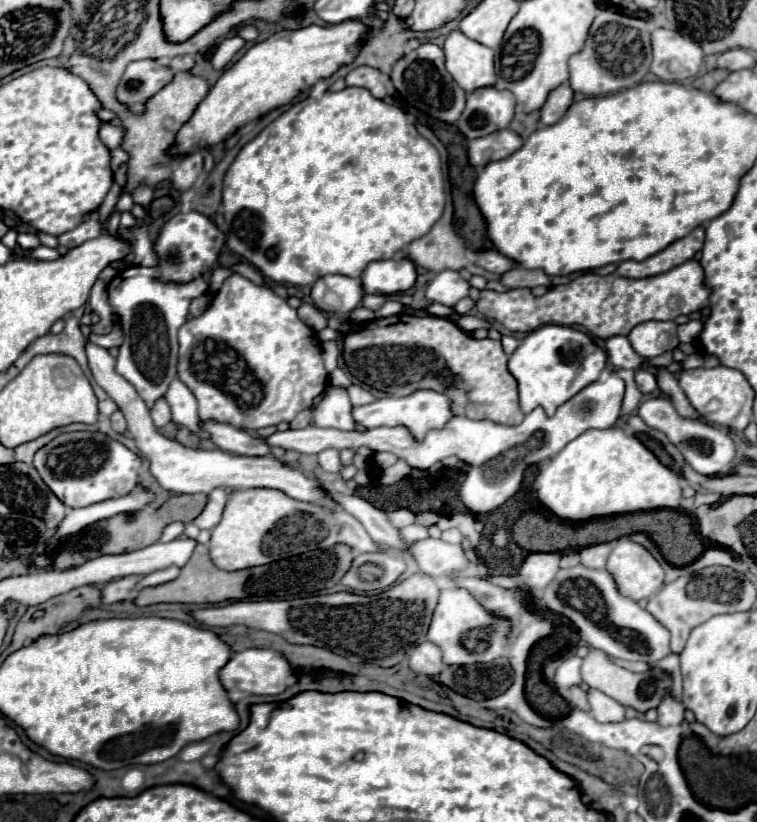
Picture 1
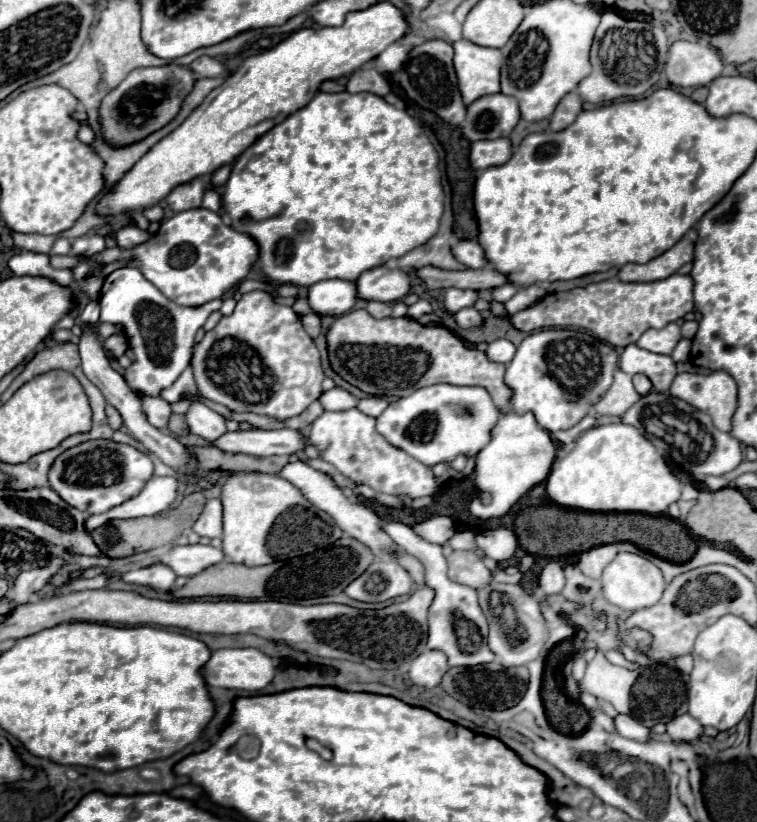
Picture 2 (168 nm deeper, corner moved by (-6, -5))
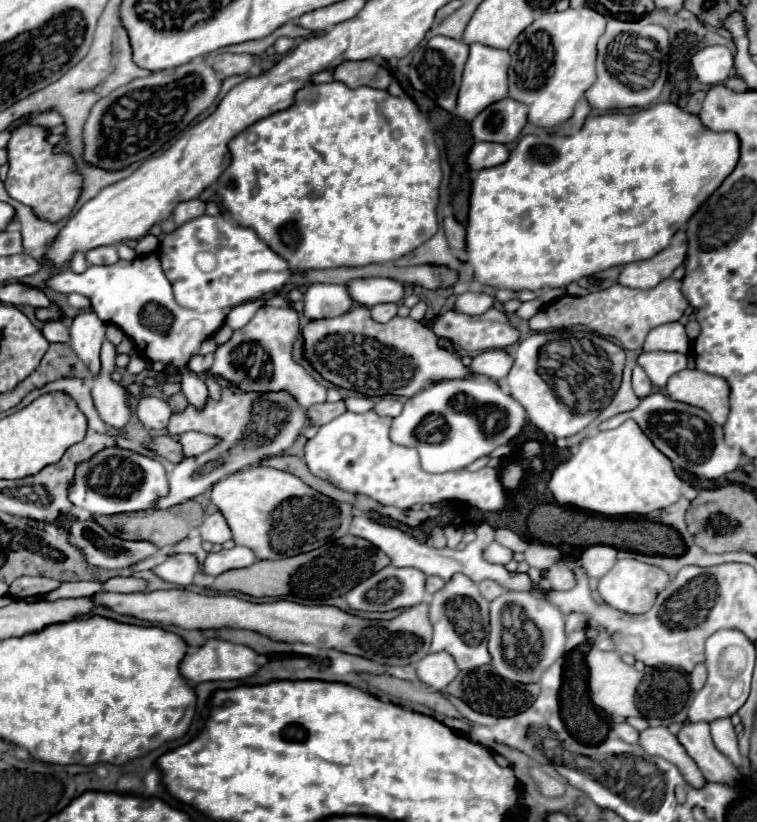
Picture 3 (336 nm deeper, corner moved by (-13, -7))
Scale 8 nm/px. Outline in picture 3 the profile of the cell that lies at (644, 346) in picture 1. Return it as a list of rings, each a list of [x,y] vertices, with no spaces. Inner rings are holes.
[[[671,322],[671,324],[663,324],[657,326],[655,330],[649,332],[643,350],[651,352],[651,350],[663,350],[663,352],[679,352],[679,354],[687,354],[689,352],[689,338],[685,334],[685,328],[679,322]]]

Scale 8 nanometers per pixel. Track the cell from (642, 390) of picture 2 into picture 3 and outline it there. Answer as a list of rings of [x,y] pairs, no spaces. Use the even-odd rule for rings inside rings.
[[[641,366],[633,368],[633,390],[635,390],[635,394],[639,398],[649,396],[651,390],[653,390],[653,386],[651,386],[651,382],[649,382],[649,378],[647,378],[647,374],[645,374],[645,370]]]

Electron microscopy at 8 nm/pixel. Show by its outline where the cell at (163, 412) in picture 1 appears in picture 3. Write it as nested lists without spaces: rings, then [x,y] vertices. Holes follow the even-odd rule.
[[[143,396],[139,400],[139,408],[137,408],[137,416],[139,420],[147,426],[147,428],[153,428],[153,430],[163,430],[167,428],[169,420],[171,420],[171,408],[167,404],[167,400],[163,398],[149,398],[149,396]]]

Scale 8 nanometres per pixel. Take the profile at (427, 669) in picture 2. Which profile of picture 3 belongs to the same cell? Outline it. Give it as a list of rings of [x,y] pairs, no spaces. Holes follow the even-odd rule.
[[[443,652],[427,654],[423,660],[417,662],[419,680],[437,692],[441,692],[455,678],[457,672],[459,670],[451,654],[443,654]]]

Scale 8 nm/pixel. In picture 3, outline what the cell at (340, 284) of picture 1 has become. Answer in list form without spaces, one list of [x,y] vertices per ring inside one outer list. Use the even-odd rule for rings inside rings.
[[[311,284],[303,298],[303,314],[309,320],[335,318],[351,310],[353,298],[347,284]]]

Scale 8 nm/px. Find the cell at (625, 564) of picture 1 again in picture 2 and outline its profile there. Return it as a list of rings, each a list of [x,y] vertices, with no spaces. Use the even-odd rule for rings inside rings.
[[[620,552],[602,572],[602,596],[628,612],[640,610],[640,608],[648,608],[652,604],[656,604],[666,588],[666,582],[662,578],[662,572],[658,566],[654,566],[650,560],[638,556],[638,554],[628,554],[628,552]]]

